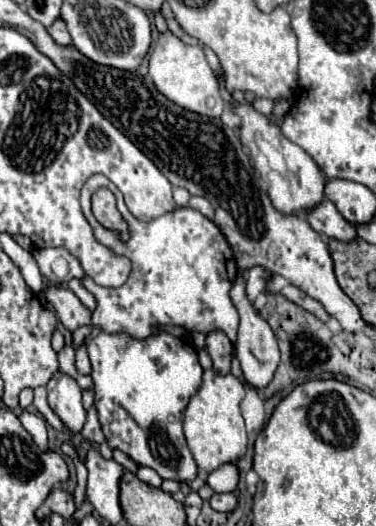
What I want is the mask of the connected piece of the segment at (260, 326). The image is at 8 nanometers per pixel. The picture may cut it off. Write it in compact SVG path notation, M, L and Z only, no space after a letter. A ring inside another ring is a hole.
M237 277L237 281L233 283L231 301L233 301L233 305L235 305L235 309L239 311L239 317L241 317L241 325L239 325L239 333L237 333L237 341L235 341L235 353L237 353L237 359L241 361L243 379L253 389L265 389L269 385L269 381L273 379L275 369L279 365L279 347L277 347L275 333L271 331L269 323L265 319L261 319L257 315L257 311L253 309L253 305L247 301L245 279L243 277Z

